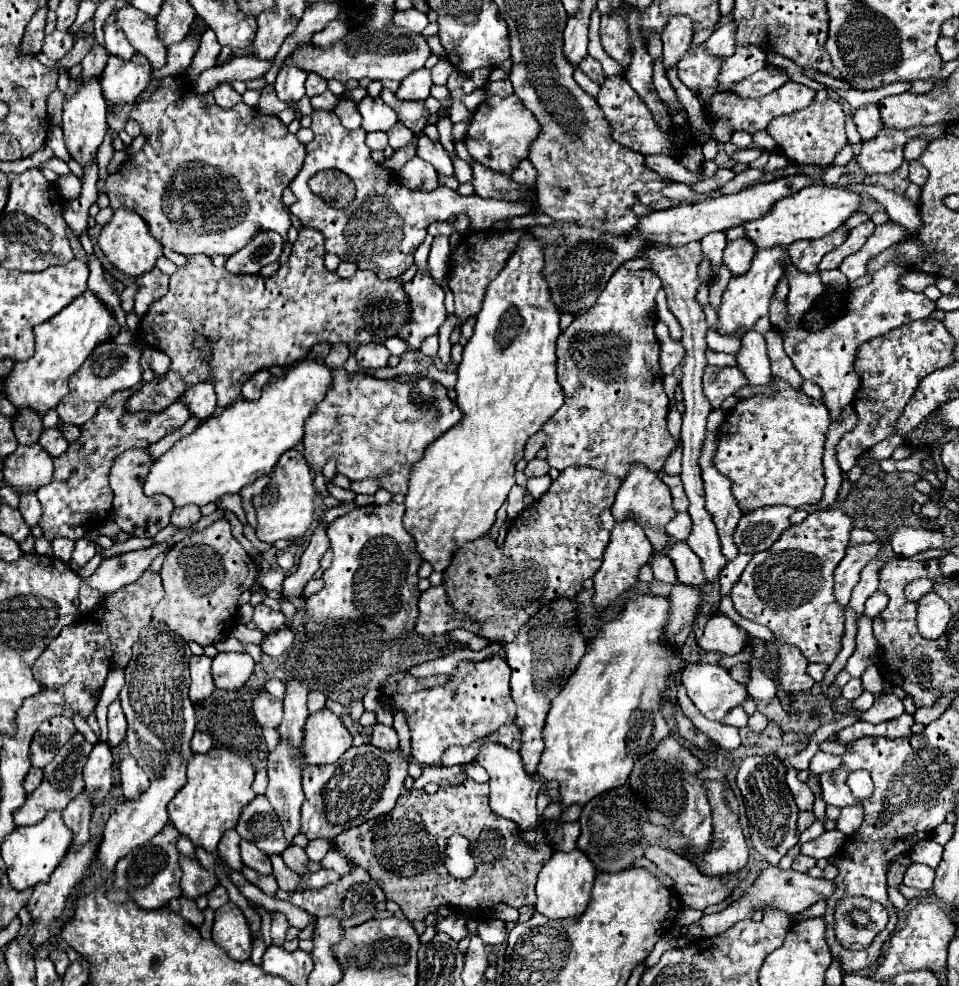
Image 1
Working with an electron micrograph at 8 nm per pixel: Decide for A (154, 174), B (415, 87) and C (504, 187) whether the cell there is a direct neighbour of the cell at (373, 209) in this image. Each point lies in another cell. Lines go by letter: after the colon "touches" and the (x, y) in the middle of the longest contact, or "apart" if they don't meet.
A: touches (301, 167)
B: apart
C: touches (496, 198)

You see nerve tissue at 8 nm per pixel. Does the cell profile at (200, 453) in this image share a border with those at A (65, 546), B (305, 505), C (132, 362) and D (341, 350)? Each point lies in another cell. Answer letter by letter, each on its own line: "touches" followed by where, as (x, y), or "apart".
A: apart
B: touches (279, 457)
C: apart
D: touches (328, 365)

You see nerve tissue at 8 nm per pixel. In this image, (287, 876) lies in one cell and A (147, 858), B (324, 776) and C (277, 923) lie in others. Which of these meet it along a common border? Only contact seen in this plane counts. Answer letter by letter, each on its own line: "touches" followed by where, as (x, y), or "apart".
A: apart
B: apart
C: apart

